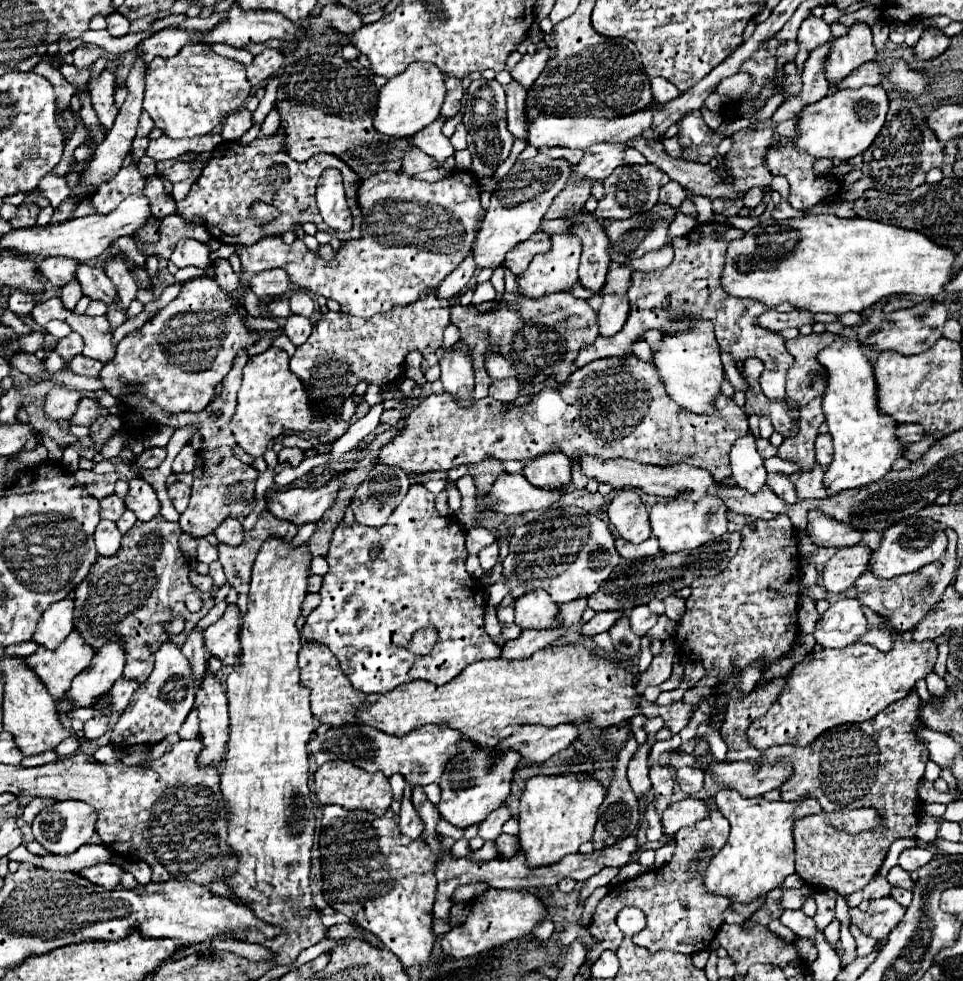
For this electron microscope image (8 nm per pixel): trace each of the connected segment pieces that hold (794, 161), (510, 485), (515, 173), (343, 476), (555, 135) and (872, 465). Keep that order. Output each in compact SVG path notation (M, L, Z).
M768 150L766 164L772 174L784 174L790 182L790 198L788 202L796 210L806 210L814 204L826 202L828 196L834 196L840 190L840 184L816 176L812 172L812 164L816 158L808 158L808 154L800 150Z
M502 474L488 498L480 498L482 508L504 514L524 514L528 510L546 510L556 504L568 488L538 488L532 486L522 474Z
M536 154L534 158L526 160L526 162L516 162L512 166L512 170L496 184L496 190L492 192L492 200L490 206L482 218L482 226L476 234L476 242L474 242L474 262L478 268L498 268L504 264L504 256L516 248L518 242L530 238L544 214L546 208L550 206L550 202L554 200L554 196L564 188L564 182L570 174L570 162L566 162L564 158L554 160L548 158L544 154Z
M336 472L332 478L320 488L288 488L282 492L270 494L268 510L282 520L290 520L296 524L318 522L324 512L336 502L342 484L348 480L348 472Z
M652 102L650 106L636 110L626 116L616 116L616 118L558 118L558 116L540 116L536 122L532 122L528 130L528 144L542 148L542 146L568 146L568 148L582 148L586 150L588 146L596 142L626 142L630 138L638 138L644 130L652 126L652 118L656 112L664 110L664 104Z
M836 338L832 346L820 350L818 358L828 370L828 388L822 398L822 408L834 440L834 460L824 474L824 484L832 494L836 494L848 488L862 488L878 482L890 472L894 460L904 456L906 442L896 436L900 424L878 408L874 370L854 340Z

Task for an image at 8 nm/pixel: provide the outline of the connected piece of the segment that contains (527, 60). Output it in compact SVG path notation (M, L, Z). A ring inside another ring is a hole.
M538 42L536 44L536 52L534 54L524 54L522 60L514 66L514 70L510 72L514 80L518 80L524 88L532 86L532 82L540 76L540 72L544 70L546 62L550 58L550 46L546 42Z

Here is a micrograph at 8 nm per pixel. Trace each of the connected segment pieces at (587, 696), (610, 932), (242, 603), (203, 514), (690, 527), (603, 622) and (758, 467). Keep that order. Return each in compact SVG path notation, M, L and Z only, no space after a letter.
M306 642L298 652L298 660L300 660L300 678L312 690L310 692L312 714L328 726L360 722L360 724L378 728L382 732L402 736L414 728L420 728L422 724L436 724L442 728L460 730L466 738L480 742L484 748L492 748L500 744L502 740L506 740L508 736L512 736L514 728L518 726L536 726L536 724L558 726L564 722L590 720L594 726L608 728L632 718L638 712L638 708L642 708L640 712L644 712L648 718L662 716L664 725L672 730L672 735L679 734L680 730L686 728L692 720L692 706L688 704L676 702L672 706L660 708L652 702L646 702L644 698L638 698L634 690L632 674L628 670L618 666L614 660L594 658L590 650L586 650L584 646L546 646L524 660L504 660L504 658L484 660L484 662L470 664L466 670L462 670L460 676L446 682L444 686L436 686L428 680L412 680L408 684L396 686L394 690L386 694L364 694L354 690L348 678L344 676L344 672L340 670L336 656L332 656L328 652L328 646L320 642Z
M706 798L708 806L712 808L710 816L694 826L688 826L684 830L680 830L674 838L676 838L676 850L674 856L668 864L664 864L658 870L648 870L644 874L640 874L638 878L626 880L622 884L616 884L610 888L610 892L600 900L594 918L592 918L592 926L590 926L590 934L596 936L600 940L600 944L592 950L592 954L588 956L590 964L600 956L602 950L618 950L624 934L622 930L616 926L616 914L624 908L624 906L636 906L646 914L646 928L634 936L634 944L644 946L652 952L656 950L674 950L674 952L682 952L682 954L694 954L700 952L704 948L710 946L712 938L716 936L718 928L722 926L722 912L728 908L730 898L728 896L718 896L718 894L708 894L706 886L704 886L704 872L698 874L696 878L688 878L686 872L686 864L692 860L692 854L696 854L696 850L706 848L708 856L712 856L714 852L718 852L730 832L730 824L728 820L716 810L714 802L710 798Z
M260 538L252 542L252 548L234 548L228 544L218 544L220 552L220 562L224 566L224 574L230 582L230 586L240 594L238 606L244 614L246 610L246 596L248 596L248 582L250 582L250 572L252 572L252 562L256 556L256 550L260 548Z
M212 400L202 412L198 412L204 414L206 418L206 422L200 428L196 426L196 432L202 436L204 446L198 450L198 460L192 470L194 484L192 484L190 506L180 516L182 530L196 538L214 532L224 518L244 514L256 498L254 486L256 486L258 470L250 464L240 462L234 456L236 442L230 432L230 420L234 416L234 410L236 410L236 400Z
M702 498L700 502L684 502L684 500L672 500L668 504L656 504L650 510L650 522L652 522L652 534L658 538L660 548L670 552L688 552L704 542L710 542L712 538L718 538L726 532L726 506L720 502L720 498Z
M610 610L610 612L596 612L596 616L582 624L582 634L584 636L594 636L594 634L600 634L600 632L608 632L608 628L624 616L624 610Z
M752 432L744 434L734 442L730 450L730 466L732 466L734 482L746 488L748 492L758 492L764 486L766 470L756 450L756 438Z

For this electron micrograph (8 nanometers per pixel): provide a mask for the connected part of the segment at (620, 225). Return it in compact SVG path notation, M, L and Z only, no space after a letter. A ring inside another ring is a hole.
M658 202L648 212L634 214L628 220L610 222L608 236L612 238L612 260L626 264L648 252L662 250L668 244L668 228L676 218L676 212L674 206Z

